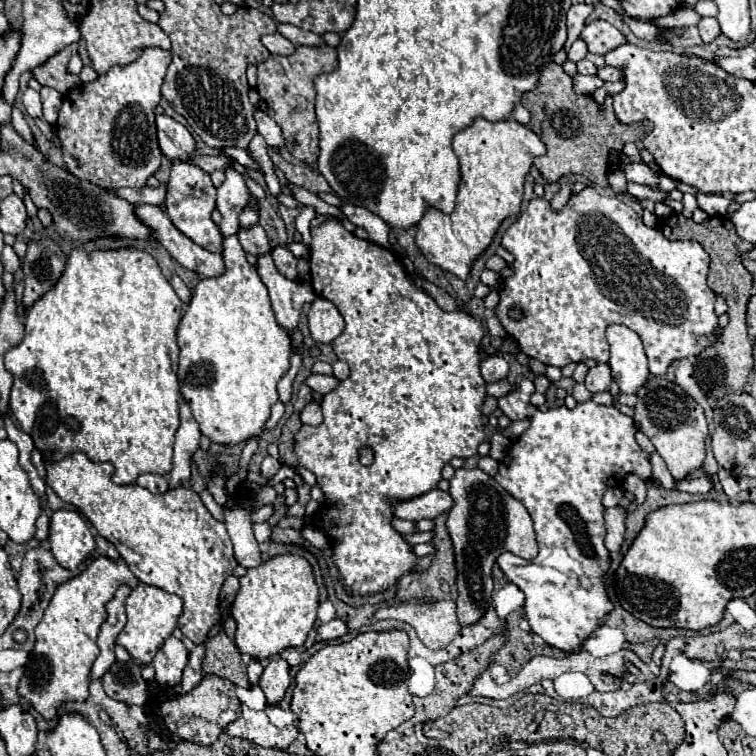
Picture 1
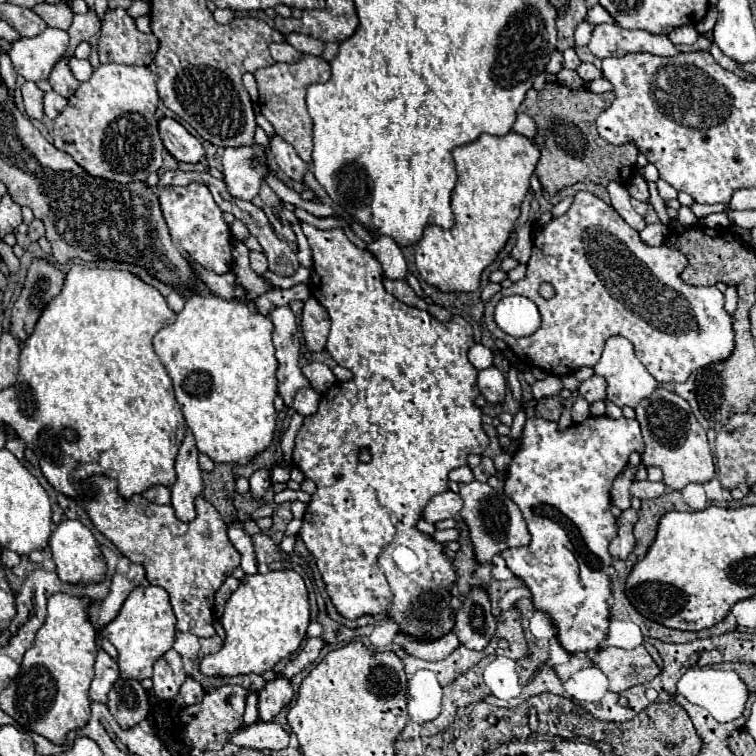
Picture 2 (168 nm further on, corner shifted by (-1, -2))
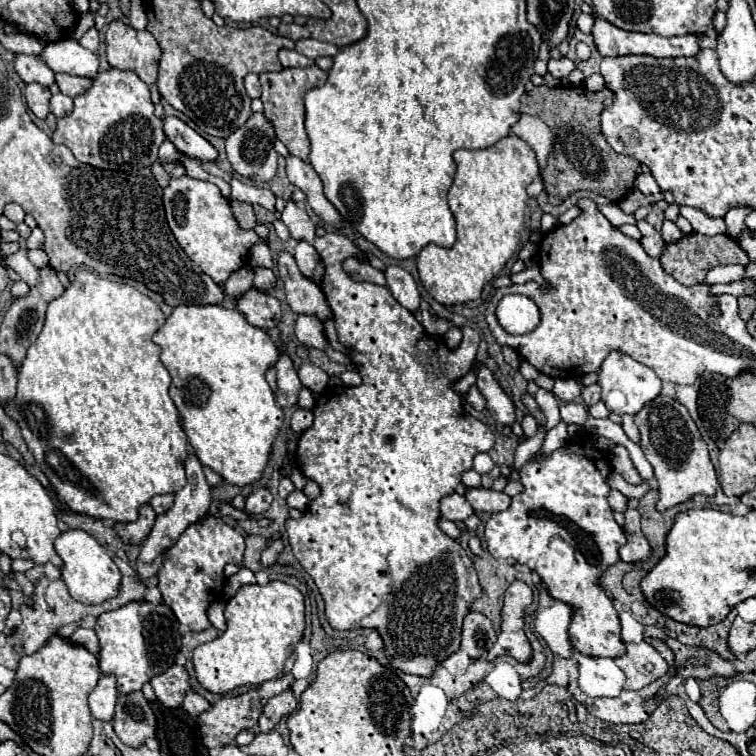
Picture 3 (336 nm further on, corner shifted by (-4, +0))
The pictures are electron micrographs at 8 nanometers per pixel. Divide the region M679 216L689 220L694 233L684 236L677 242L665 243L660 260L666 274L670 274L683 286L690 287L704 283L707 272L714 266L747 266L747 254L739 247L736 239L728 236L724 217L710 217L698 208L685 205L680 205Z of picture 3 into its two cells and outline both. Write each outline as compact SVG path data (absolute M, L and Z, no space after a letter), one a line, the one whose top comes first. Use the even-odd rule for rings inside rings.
M680 205L679 216L689 220L694 233L705 234L706 236L727 233L724 217L710 217L698 208L695 209L685 205Z
M692 233L677 242L665 243L660 260L666 274L670 274L677 282L687 287L704 283L707 272L714 266L740 265L744 267L749 263L747 254L739 247L736 239L728 236L727 233L716 236Z

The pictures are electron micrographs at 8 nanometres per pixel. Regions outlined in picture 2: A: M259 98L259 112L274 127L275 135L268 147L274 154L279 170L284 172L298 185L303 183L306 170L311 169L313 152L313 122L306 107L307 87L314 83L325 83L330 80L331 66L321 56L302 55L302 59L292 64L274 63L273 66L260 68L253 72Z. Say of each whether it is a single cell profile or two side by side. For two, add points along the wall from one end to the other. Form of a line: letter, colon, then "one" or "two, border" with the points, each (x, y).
A: two, border (275, 135), (279, 135), (289, 143), (309, 164)

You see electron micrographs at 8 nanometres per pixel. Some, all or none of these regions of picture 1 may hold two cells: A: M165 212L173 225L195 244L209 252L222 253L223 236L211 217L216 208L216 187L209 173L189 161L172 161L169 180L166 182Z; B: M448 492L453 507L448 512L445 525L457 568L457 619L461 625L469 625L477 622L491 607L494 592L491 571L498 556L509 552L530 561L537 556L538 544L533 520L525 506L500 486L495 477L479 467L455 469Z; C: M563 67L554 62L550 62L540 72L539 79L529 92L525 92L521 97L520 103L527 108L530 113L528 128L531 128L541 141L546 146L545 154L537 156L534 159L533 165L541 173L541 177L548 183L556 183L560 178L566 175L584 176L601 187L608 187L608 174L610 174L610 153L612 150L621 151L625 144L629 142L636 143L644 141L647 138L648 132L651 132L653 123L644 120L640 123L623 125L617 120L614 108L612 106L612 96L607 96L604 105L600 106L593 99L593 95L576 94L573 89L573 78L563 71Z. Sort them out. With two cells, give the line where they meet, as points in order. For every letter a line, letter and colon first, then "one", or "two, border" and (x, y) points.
A: one
B: one
C: one

